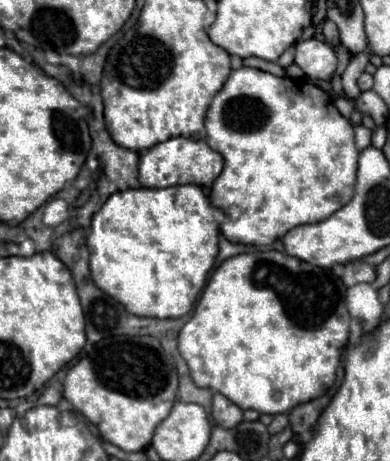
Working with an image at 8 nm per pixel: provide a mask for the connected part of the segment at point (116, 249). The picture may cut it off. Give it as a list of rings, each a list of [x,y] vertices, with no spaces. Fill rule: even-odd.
[[[196,184],[170,186],[162,190],[136,188],[112,194],[104,206],[92,216],[90,234],[86,240],[90,252],[90,276],[94,284],[120,300],[134,316],[148,318],[180,318],[188,314],[202,292],[208,272],[218,254],[218,224],[224,214],[210,206],[208,198]]]

